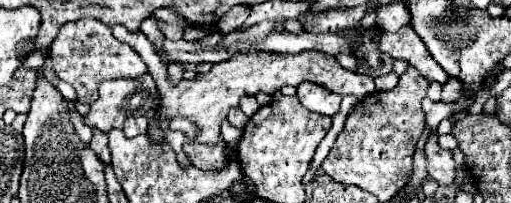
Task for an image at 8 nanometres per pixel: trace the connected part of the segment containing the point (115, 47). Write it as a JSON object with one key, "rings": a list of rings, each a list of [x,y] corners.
{"rings":[[[81,18],[67,22],[57,38],[53,40],[53,68],[63,82],[69,82],[77,90],[77,102],[93,104],[95,90],[103,80],[117,80],[117,78],[141,78],[147,72],[145,62],[141,56],[131,50],[127,44],[113,38],[111,28],[103,26],[93,18]]]}

